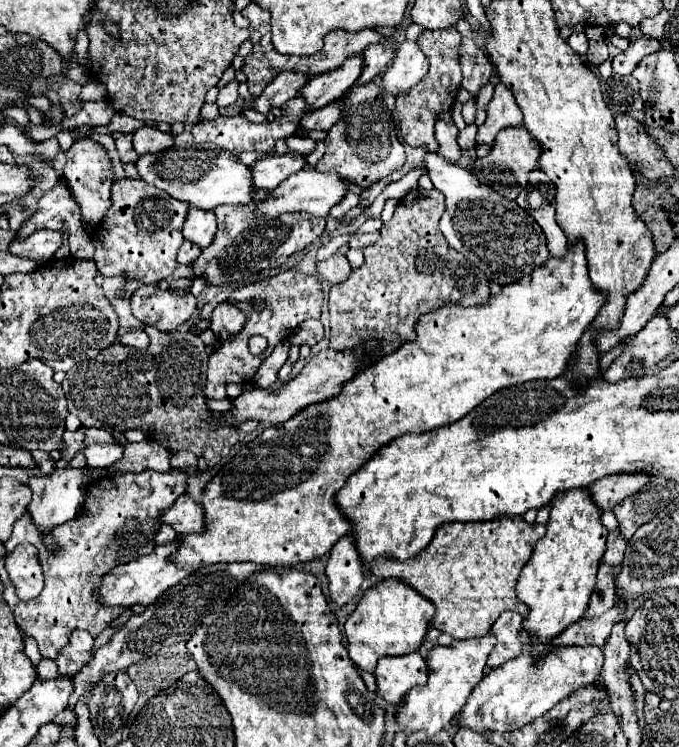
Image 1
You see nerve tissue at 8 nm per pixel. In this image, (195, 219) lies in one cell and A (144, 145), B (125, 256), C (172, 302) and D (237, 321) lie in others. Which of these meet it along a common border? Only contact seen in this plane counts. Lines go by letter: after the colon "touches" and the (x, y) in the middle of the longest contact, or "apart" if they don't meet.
A: apart
B: touches (184, 222)
C: apart
D: apart

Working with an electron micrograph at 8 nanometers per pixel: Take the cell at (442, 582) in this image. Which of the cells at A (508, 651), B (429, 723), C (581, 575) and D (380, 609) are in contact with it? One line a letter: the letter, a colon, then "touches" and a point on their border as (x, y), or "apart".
A: touches (503, 612)
B: touches (471, 638)
C: touches (520, 573)
D: touches (415, 591)

